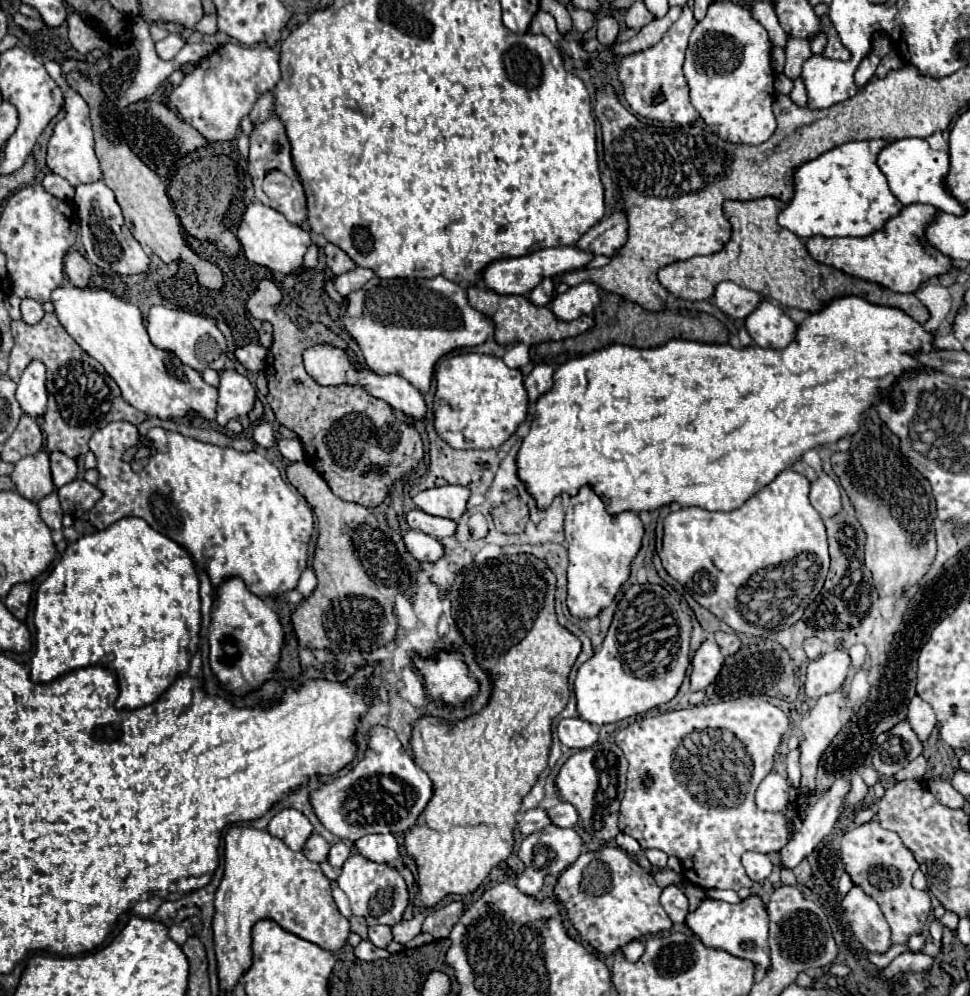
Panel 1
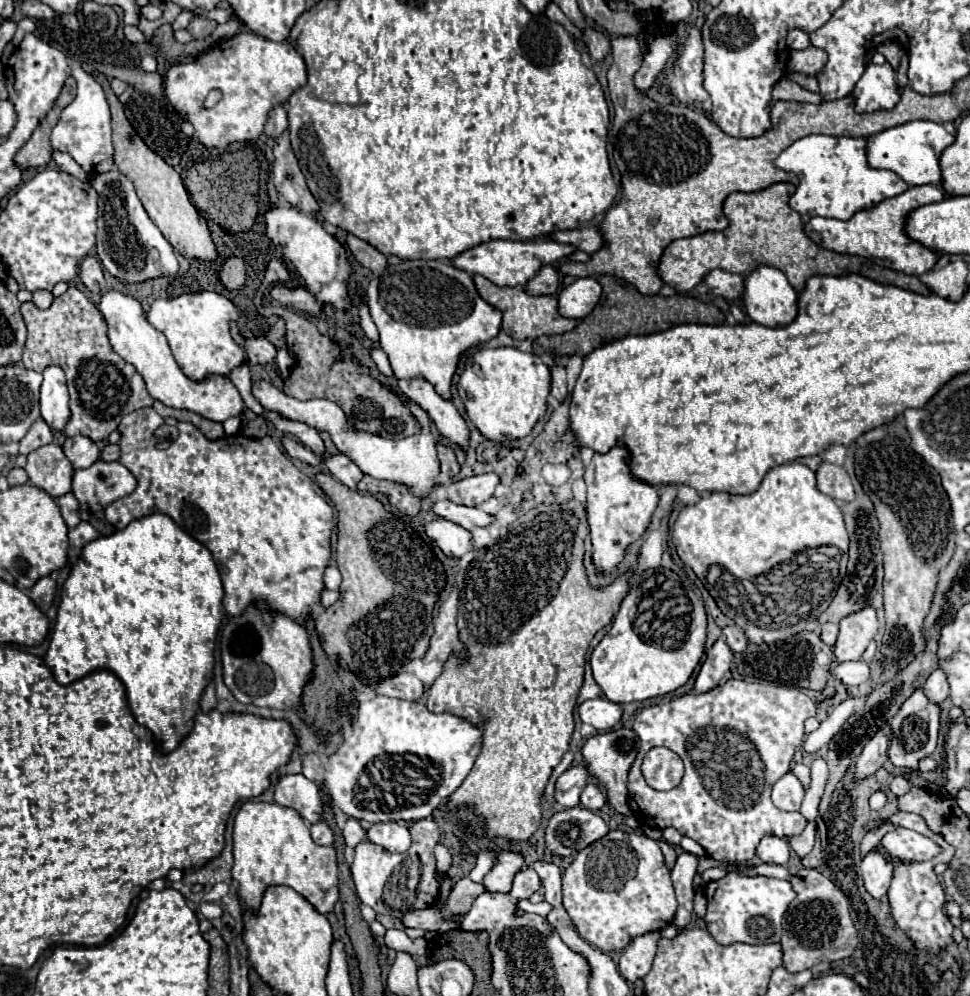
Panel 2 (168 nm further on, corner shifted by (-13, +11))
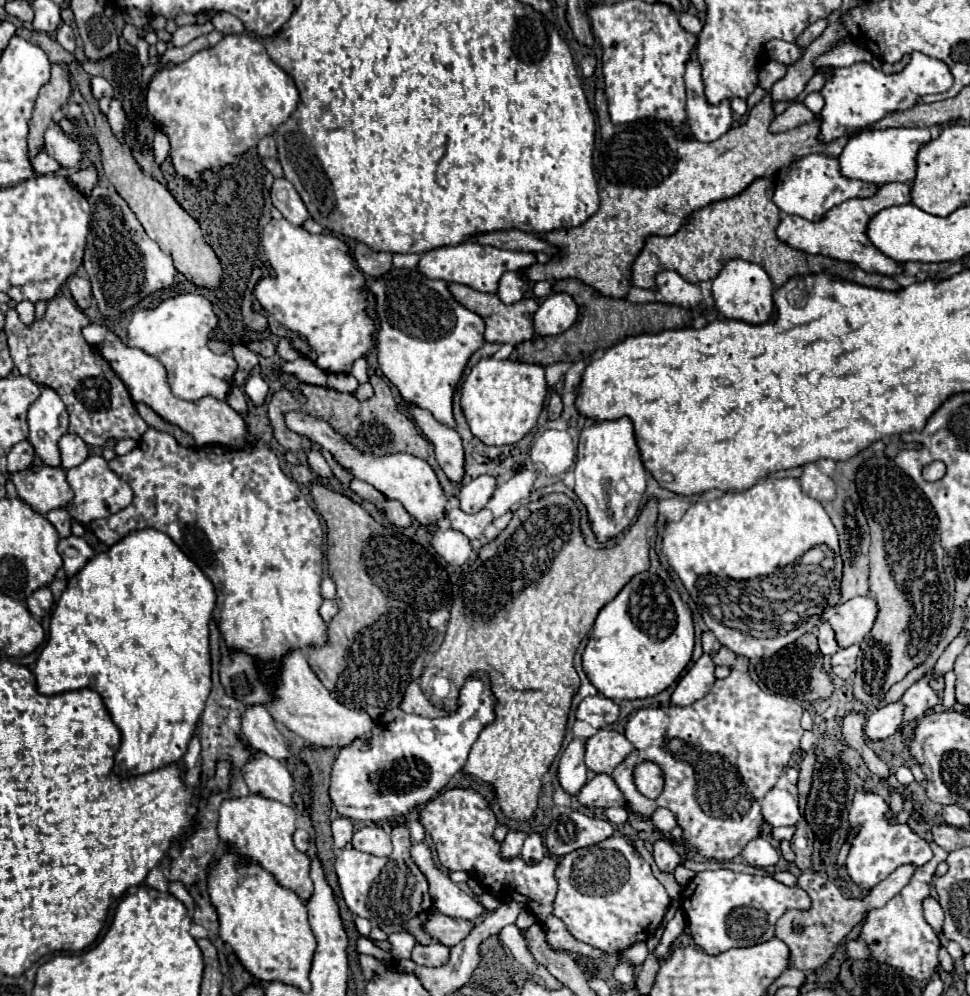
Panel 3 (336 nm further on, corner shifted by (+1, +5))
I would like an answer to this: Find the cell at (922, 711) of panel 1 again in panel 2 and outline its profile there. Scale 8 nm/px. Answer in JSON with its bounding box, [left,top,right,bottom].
[924,670,948,704]

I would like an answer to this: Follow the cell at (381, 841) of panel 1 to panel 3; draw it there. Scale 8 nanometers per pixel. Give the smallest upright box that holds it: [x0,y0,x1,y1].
[352,826,392,856]

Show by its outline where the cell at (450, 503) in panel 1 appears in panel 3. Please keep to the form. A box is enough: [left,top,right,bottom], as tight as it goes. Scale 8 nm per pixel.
[456,476,496,512]

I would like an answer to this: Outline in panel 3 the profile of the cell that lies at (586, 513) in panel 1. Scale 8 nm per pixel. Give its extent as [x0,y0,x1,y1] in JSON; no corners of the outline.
[574,418,646,542]

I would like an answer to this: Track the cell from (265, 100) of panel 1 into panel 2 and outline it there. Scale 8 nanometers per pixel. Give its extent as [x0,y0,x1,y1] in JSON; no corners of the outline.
[264,106,288,138]

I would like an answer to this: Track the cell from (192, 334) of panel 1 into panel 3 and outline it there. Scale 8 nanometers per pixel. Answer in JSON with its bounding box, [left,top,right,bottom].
[128,294,236,400]

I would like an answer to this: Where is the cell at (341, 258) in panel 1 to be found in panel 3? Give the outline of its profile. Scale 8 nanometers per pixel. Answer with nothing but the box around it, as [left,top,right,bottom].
[352,244,392,276]

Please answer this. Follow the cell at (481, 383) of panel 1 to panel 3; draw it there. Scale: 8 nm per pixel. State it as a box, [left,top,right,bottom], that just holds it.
[460,358,548,446]

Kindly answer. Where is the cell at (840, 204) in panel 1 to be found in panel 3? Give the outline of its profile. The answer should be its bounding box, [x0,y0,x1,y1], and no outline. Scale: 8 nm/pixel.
[774,154,878,222]

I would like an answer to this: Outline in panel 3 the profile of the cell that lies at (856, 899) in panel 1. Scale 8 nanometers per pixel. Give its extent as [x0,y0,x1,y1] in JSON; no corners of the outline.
[846,792,932,890]

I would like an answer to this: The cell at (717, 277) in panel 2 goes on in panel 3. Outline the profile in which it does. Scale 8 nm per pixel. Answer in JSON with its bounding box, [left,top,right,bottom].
[656,270,704,308]

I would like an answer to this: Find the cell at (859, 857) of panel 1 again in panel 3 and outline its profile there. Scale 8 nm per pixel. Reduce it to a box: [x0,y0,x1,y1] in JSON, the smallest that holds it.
[846,842,948,980]

